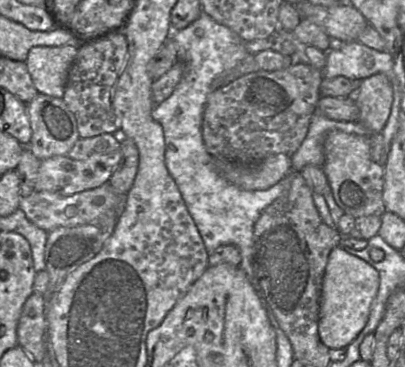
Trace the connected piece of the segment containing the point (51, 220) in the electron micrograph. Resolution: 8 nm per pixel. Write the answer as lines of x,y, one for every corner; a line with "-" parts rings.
108,182
99,187
78,192
69,196
49,191
33,191
27,197
21,197
19,209
27,219
37,227
50,232
58,227
74,227
88,224
110,210
121,212
125,196
118,196

